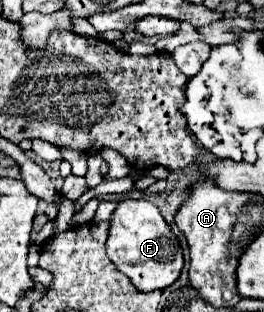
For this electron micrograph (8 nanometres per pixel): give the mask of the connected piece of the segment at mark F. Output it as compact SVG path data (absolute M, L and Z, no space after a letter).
M125 198L119 202L117 210L111 216L107 256L125 276L129 276L135 288L143 292L163 290L171 286L183 270L183 252L177 236L161 216L159 208L145 198Z

